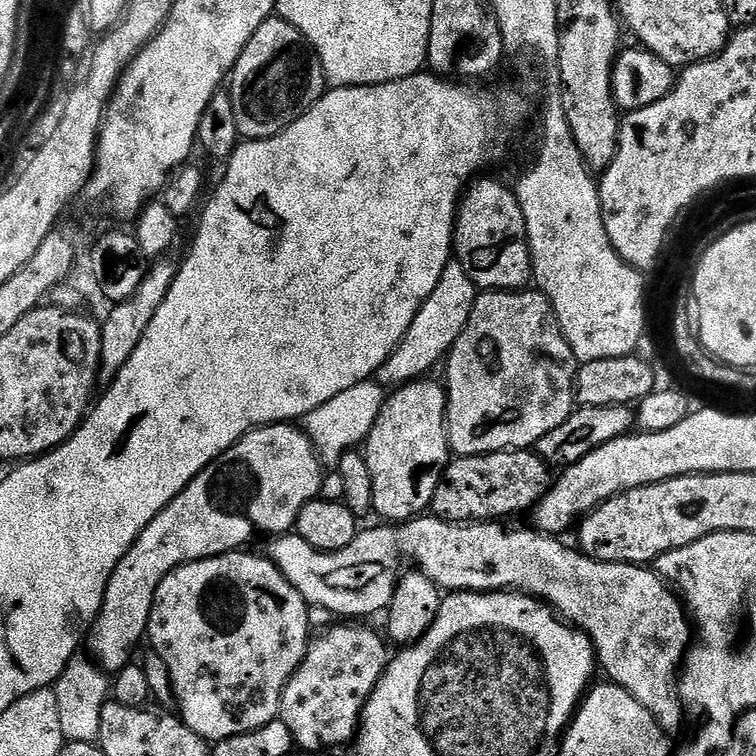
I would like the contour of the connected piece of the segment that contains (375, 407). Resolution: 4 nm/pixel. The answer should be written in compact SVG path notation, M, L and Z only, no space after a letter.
M375 379L358 382L358 386L350 386L350 390L342 390L330 402L322 402L318 410L314 410L306 418L306 431L316 454L321 461L339 461L347 452L359 449L367 440L370 430L374 430L374 422L378 422L378 414L386 399L386 389Z

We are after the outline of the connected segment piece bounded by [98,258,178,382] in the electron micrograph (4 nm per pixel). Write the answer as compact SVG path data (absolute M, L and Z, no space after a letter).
M161 258L145 271L142 282L130 298L126 298L121 304L112 304L109 307L108 317L103 317L100 326L100 337L102 338L102 352L100 354L99 379L104 382L111 382L130 362L130 354L134 354L138 342L142 342L142 334L146 334L146 326L150 326L150 318L158 314L158 306L166 302L166 294L176 277L177 261L172 258Z

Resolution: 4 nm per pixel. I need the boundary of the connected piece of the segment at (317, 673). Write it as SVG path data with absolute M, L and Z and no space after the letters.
M340 622L337 628L324 632L308 645L308 652L298 670L288 679L280 695L279 719L290 730L293 745L304 752L324 752L327 748L340 748L355 741L360 726L360 715L364 713L370 694L378 686L380 675L388 667L390 651L384 645L385 637L372 628L359 628L356 622Z

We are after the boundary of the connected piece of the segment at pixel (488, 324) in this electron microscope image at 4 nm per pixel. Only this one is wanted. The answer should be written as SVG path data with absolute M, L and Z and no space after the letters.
M539 290L481 291L474 302L474 310L470 310L470 322L466 322L466 330L462 330L462 334L458 334L458 342L454 342L454 346L448 352L447 364L448 369L444 372L445 378L443 377L446 381L447 393L444 429L448 431L449 449L457 457L485 456L487 452L531 449L543 436L550 434L550 430L562 426L562 422L566 422L566 418L570 418L570 414L574 410L578 361L562 334L560 324L556 320L556 315L550 306L550 302L544 297L544 293Z

